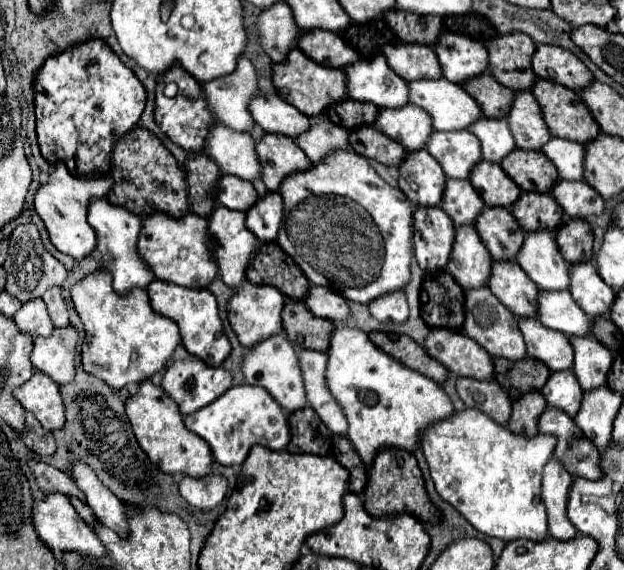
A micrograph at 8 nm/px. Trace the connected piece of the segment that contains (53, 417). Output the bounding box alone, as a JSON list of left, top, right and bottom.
[16,372,64,430]

